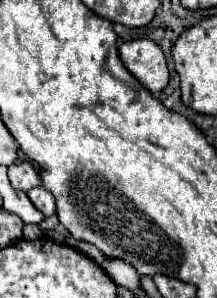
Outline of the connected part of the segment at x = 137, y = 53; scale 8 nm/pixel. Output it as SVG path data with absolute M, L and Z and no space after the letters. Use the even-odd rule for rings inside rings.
M133 39L119 47L123 65L151 93L161 93L169 83L169 69L161 47L151 39Z

